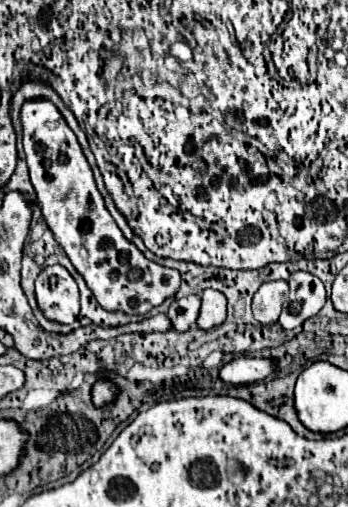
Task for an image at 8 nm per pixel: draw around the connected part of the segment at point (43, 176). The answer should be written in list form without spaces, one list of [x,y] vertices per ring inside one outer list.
[[[30,100],[22,106],[20,118],[36,204],[42,210],[42,218],[52,230],[54,240],[62,246],[78,274],[82,274],[96,302],[108,312],[146,314],[174,296],[180,286],[178,270],[154,264],[124,238],[104,206],[92,168],[84,158],[74,132],[68,128],[58,108],[46,100]]]

